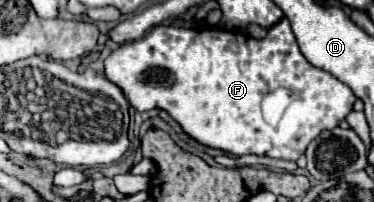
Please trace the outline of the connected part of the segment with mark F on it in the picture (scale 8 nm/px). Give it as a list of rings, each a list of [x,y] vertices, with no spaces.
[[[286,18],[280,20],[274,28],[270,28],[266,38],[262,38],[262,40],[250,38],[250,36],[246,36],[242,32],[226,32],[222,28],[198,28],[198,30],[194,30],[194,28],[156,26],[142,40],[126,42],[118,50],[114,50],[104,62],[104,74],[106,74],[106,78],[110,82],[114,82],[124,92],[124,96],[128,98],[128,102],[136,110],[144,112],[144,110],[152,110],[152,108],[162,108],[184,128],[184,132],[188,136],[192,136],[194,140],[198,140],[204,146],[210,146],[210,148],[216,148],[216,150],[222,150],[222,152],[230,152],[234,156],[244,156],[244,154],[258,154],[260,156],[260,154],[266,154],[266,156],[272,156],[272,158],[284,158],[284,160],[294,160],[296,162],[304,154],[310,140],[314,140],[314,136],[318,136],[318,132],[322,132],[322,128],[334,128],[334,126],[340,124],[340,120],[346,118],[346,114],[352,110],[352,104],[356,100],[354,92],[346,84],[342,84],[330,72],[312,66],[302,56],[302,52],[298,50],[296,38],[292,34],[290,22]]]

